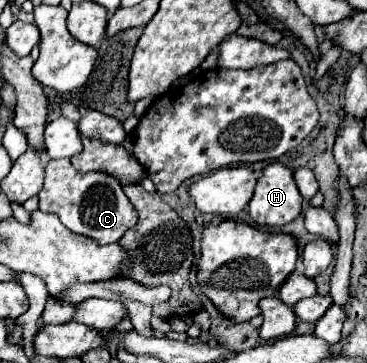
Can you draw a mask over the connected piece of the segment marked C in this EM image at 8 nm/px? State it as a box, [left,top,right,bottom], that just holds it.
[39,160,137,244]

